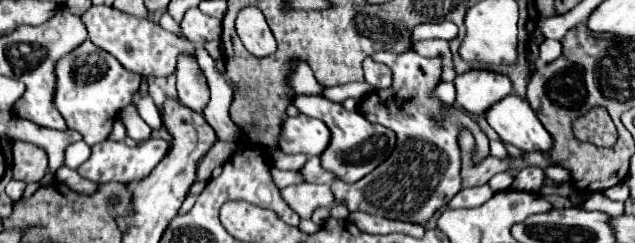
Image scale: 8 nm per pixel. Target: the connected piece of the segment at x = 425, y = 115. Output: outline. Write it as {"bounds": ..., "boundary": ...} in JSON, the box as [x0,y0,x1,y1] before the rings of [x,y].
{"bounds":[332,51,490,225],"boundary":[[[380,51],[380,53],[372,55],[372,57],[374,57],[374,61],[382,61],[382,63],[386,63],[392,69],[394,83],[392,83],[390,89],[378,89],[378,91],[372,91],[370,95],[366,95],[360,101],[358,109],[360,109],[360,113],[368,121],[374,119],[374,123],[388,125],[398,135],[396,149],[394,149],[394,153],[382,165],[378,165],[372,173],[368,173],[360,181],[356,181],[356,183],[344,183],[344,181],[336,179],[332,183],[332,193],[336,197],[336,203],[346,203],[350,211],[364,211],[364,213],[386,217],[386,219],[398,219],[398,221],[426,225],[426,221],[438,209],[446,207],[448,201],[462,189],[460,177],[458,177],[458,173],[460,173],[460,161],[462,161],[460,159],[460,145],[458,145],[460,129],[468,129],[474,135],[475,161],[480,161],[482,157],[490,155],[489,139],[480,131],[480,127],[478,127],[470,115],[466,115],[464,111],[454,109],[454,107],[450,107],[450,115],[446,119],[442,119],[440,127],[436,127],[434,117],[440,119],[440,115],[444,113],[444,109],[442,109],[444,103],[438,101],[432,95],[432,89],[440,83],[440,65],[438,65],[438,61],[430,61],[426,57],[420,57],[416,51],[406,51],[402,55]]]}

